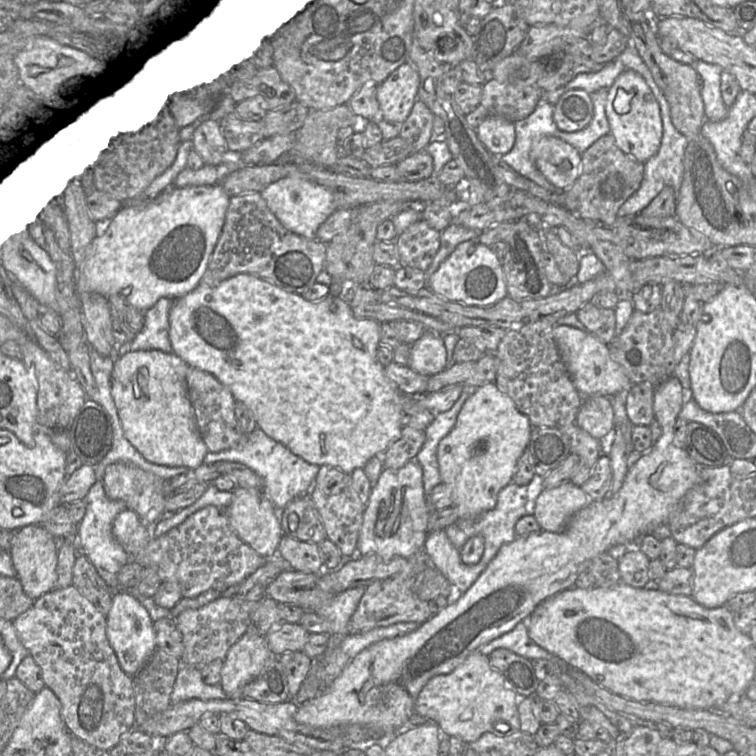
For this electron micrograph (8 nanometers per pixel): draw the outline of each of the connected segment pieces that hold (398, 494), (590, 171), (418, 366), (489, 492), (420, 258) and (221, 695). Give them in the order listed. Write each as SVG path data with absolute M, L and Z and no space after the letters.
M413 459L399 469L384 468L364 508L356 554L376 554L384 560L408 558L416 554L422 550L429 534L428 517L429 506L424 493L421 465Z
M612 134L596 140L581 153L581 172L566 191L564 206L585 220L599 222L609 227L617 218L621 205L639 188L645 163L624 153L616 144Z
M427 331L411 346L410 368L422 375L433 376L448 366L442 334Z
M496 382L487 383L483 386L477 387L475 392L468 397L457 416L455 425L453 426L451 431L444 438L441 439L437 448L437 458L439 463L441 479L442 482L447 484L451 489L453 507L456 508L460 519L469 519L479 516L487 511L492 510L496 506L499 492L505 486L511 483L517 461L523 453L523 451L527 449L532 428L533 427L528 417L518 410L512 398L504 390L498 387Z
M423 219L412 223L394 240L400 266L425 272L439 250L440 234Z
M182 666L171 693L171 705L191 699L220 700L226 698L227 696L220 684L207 685L203 682L201 670Z

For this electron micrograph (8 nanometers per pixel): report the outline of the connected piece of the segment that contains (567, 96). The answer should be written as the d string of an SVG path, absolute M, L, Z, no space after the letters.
M582 89L565 92L554 105L553 118L557 127L565 132L585 128L592 120L594 106L589 93Z

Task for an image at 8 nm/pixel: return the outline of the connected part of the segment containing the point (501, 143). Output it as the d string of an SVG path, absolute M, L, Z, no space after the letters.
M488 114L477 126L476 133L490 152L505 154L513 148L515 143L514 123L504 117Z

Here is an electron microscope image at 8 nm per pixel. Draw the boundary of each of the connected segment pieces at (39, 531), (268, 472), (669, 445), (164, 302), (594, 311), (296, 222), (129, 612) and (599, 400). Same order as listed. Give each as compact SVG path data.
M29 525L11 532L9 553L16 577L21 582L24 592L36 600L56 587L57 541L42 525Z
M259 428L247 435L245 443L236 448L208 452L203 463L215 464L222 461L240 463L256 472L263 480L263 493L279 510L283 510L294 498L309 494L320 469L318 465L310 464L293 454L287 447L266 435Z
M671 376L668 379L657 384L654 391L653 410L655 417L654 420L658 422L662 430L661 436L658 439L658 441L655 444L653 444L647 452L635 456L635 461L629 466L627 473L624 477L623 484L617 493L609 495L602 501L591 501L587 506L579 510L569 519L565 530L562 532L553 533L547 531L540 531L525 537L517 537L512 543L502 546L497 555L488 565L487 569L479 576L474 585L466 593L460 596L460 598L456 602L450 604L445 609L440 611L438 614L433 615L431 618L429 618L427 621L421 624L416 630L402 636L381 640L361 651L346 665L346 667L342 670L340 675L333 681L331 686L326 691L319 694L315 698L299 705L299 708L294 715L294 720L299 724L308 725L311 727L331 727L332 725L333 727L338 727L350 724L361 724L366 727L372 728L373 730L375 730L375 732L381 735L381 738L378 740L378 743L387 743L396 735L400 734L401 732L405 732L403 730L409 730L413 728L413 726L409 726L409 720L415 714L414 706L416 699L423 687L428 683L430 679L438 675L451 673L454 669L460 666L470 654L472 654L475 651L478 651L478 649L481 646L513 630L520 622L526 620L534 612L536 607L543 601L566 589L574 587L579 575L582 574L584 571L589 570L592 562L599 555L608 552L608 550L612 546L617 544L628 544L631 546L631 548L635 548L635 543L640 537L642 537L645 534L651 534L651 532L655 528L667 523L670 515L678 506L680 501L683 499L685 494L698 482L701 467L705 467L699 466L688 455L688 453L685 450L676 446L675 444L674 426L683 403L684 391L678 378Z
M161 298L157 303L144 312L144 327L135 338L119 346L119 354L130 351L157 350L172 353L173 348L169 338L169 312L175 300Z
M589 302L578 310L577 317L586 329L604 344L609 345L614 339L616 327L614 309L604 309Z
M299 177L282 178L267 186L260 195L287 230L309 240L316 239L319 226L337 209L328 188Z
M115 591L111 608L106 615L106 634L121 669L135 676L157 650L154 621L141 602L127 591Z
M609 397L585 398L579 408L575 423L592 437L608 439L614 428L614 411Z

